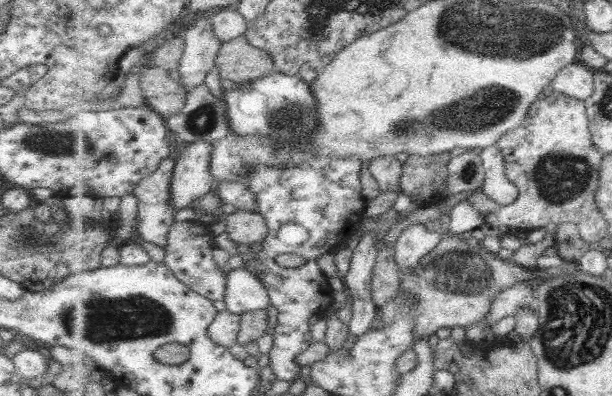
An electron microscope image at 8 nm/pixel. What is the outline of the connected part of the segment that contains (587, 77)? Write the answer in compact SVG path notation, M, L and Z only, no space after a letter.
M578 61L561 69L551 86L553 91L586 101L595 89L594 74L595 70Z

